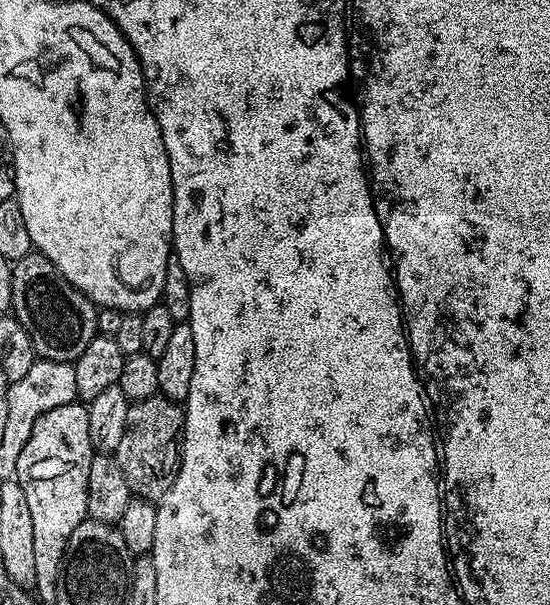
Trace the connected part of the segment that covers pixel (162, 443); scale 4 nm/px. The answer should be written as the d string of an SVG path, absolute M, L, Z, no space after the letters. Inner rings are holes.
M154 395L135 401L127 411L127 427L123 431L123 439L119 439L119 447L115 454L119 467L123 467L123 476L127 478L127 487L134 498L159 503L171 491L171 483L177 478L179 468L179 442L185 431L185 411L178 402L170 397Z

